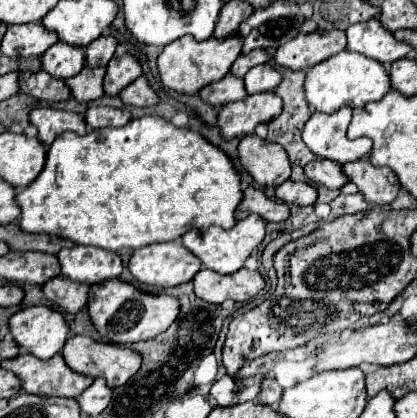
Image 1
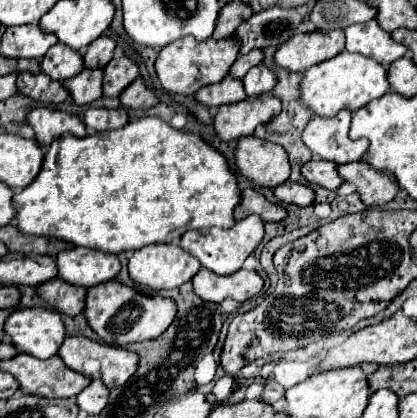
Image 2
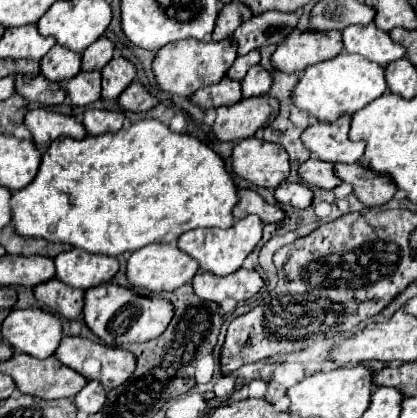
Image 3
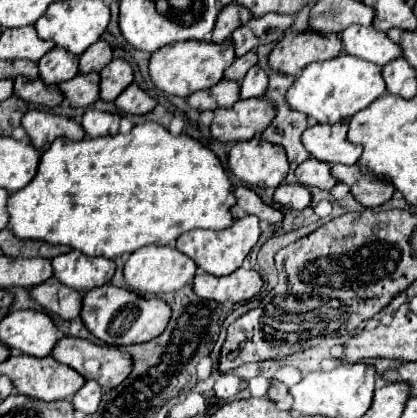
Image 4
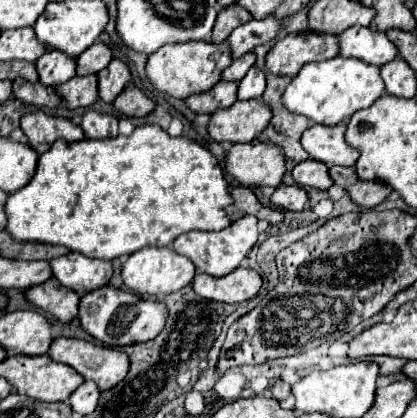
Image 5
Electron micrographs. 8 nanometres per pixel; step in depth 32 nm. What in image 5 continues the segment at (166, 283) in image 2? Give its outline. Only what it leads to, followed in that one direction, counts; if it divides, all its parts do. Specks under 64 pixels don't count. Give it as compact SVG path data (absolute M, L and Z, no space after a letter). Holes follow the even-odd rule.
M142 248L134 254L128 256L128 260L122 266L122 282L128 290L140 294L140 296L156 296L162 298L166 294L172 294L180 288L184 288L186 284L190 284L194 278L194 264L172 252L170 248Z

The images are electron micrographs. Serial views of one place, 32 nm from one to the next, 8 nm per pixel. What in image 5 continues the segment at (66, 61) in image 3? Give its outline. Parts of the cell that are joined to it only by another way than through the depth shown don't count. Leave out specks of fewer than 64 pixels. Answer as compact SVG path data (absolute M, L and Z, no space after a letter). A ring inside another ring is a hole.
M48 50L36 60L36 70L40 76L40 84L56 88L76 74L76 60L68 58L64 52Z

